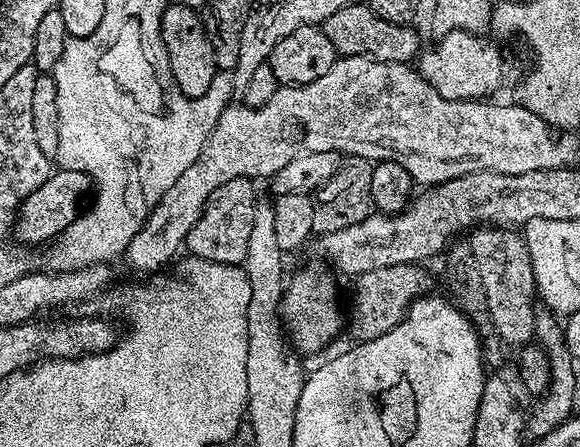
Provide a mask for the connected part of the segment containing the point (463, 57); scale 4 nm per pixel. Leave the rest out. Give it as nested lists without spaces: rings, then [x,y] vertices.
[[[449,31],[441,36],[438,46],[420,55],[419,70],[442,97],[450,100],[482,100],[491,98],[507,76],[507,60],[488,37],[467,31]]]

